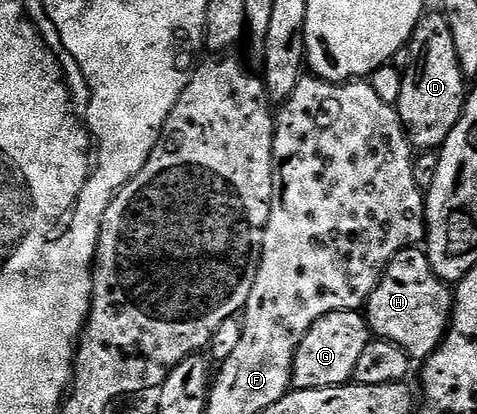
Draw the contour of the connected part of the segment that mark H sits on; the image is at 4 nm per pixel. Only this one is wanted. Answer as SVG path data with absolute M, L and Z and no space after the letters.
M416 246L391 259L377 290L367 299L365 315L372 337L401 346L412 361L422 362L437 351L446 336L452 307L452 289L436 276L426 251Z

